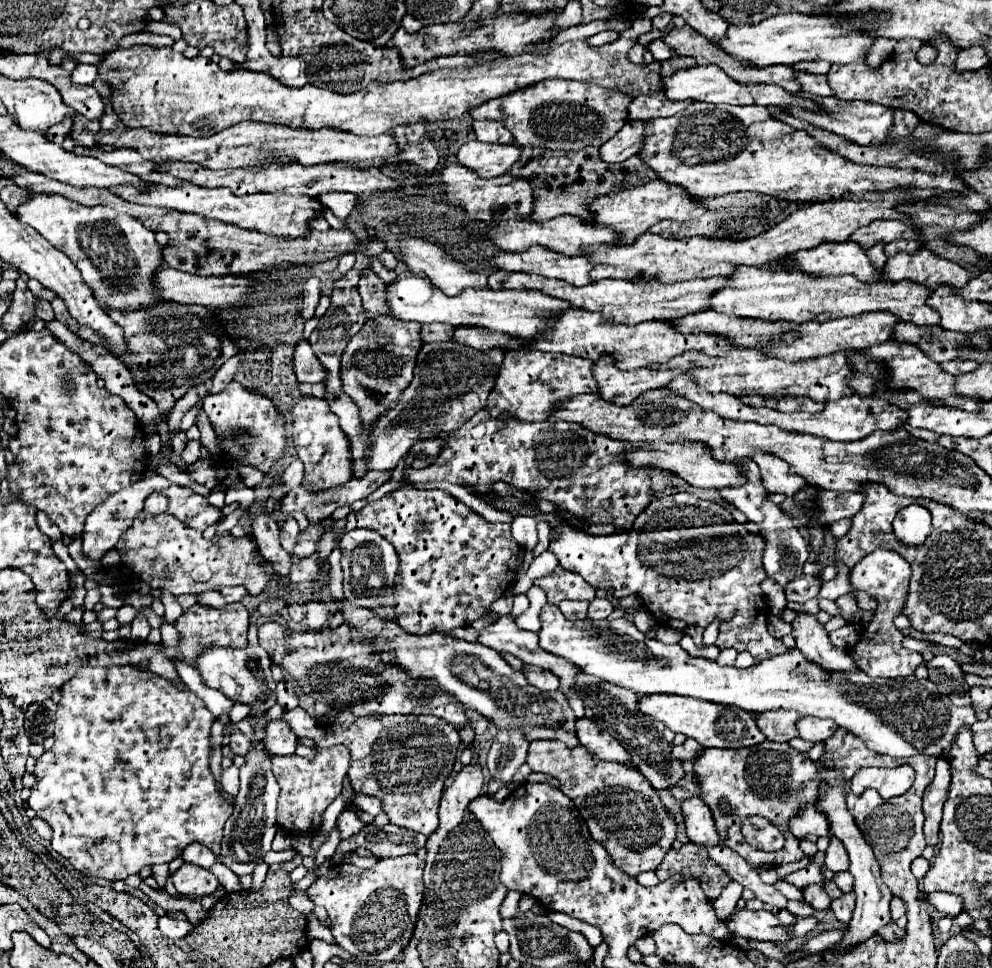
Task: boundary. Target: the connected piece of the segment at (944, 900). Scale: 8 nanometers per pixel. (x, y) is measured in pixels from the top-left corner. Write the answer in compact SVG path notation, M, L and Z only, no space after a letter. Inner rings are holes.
M932 893L928 895L928 903L934 905L942 915L948 915L948 917L956 917L964 905L962 897L950 895L950 893Z

